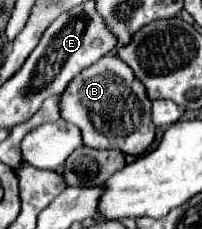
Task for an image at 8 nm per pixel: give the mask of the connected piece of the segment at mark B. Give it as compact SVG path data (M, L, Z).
M107 55L95 65L83 69L83 73L79 73L79 77L75 77L75 81L71 81L71 85L67 85L67 89L59 95L59 113L65 121L81 129L83 145L93 149L119 149L125 155L139 155L151 145L151 141L155 139L155 125L151 123L151 101L147 99L147 93L145 99L135 97L135 93L131 91L133 81L135 75L123 61L119 57Z

